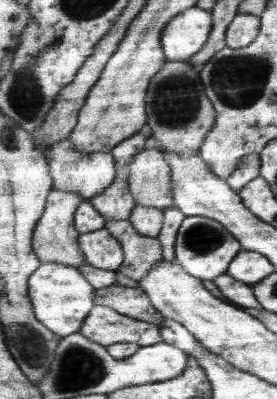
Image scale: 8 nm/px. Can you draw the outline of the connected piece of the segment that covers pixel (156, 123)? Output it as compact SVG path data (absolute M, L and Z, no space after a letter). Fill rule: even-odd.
M169 60L167 67L153 79L148 95L148 125L154 130L155 138L162 143L163 149L186 158L200 153L220 114L208 97L200 71L201 68L191 65L189 60Z

